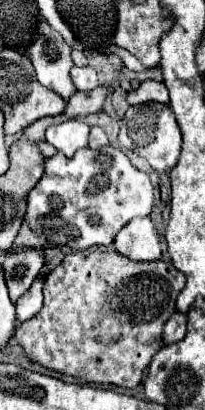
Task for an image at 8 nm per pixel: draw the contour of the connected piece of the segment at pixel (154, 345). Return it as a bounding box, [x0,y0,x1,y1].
[16,250,184,388]

